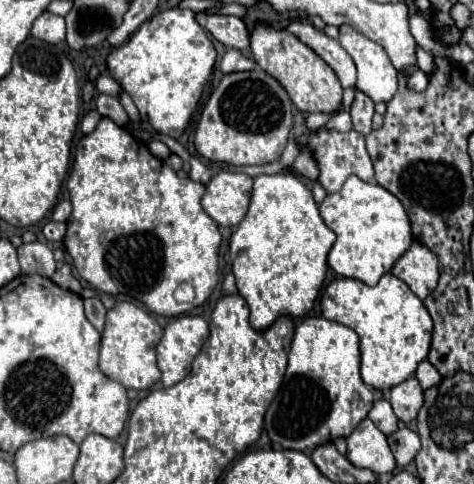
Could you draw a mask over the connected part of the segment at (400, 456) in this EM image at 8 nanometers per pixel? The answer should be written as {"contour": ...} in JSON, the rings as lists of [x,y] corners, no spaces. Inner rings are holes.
{"contour":[[[400,428],[392,436],[388,436],[388,444],[394,452],[398,466],[406,466],[420,450],[420,438],[410,428]]]}

